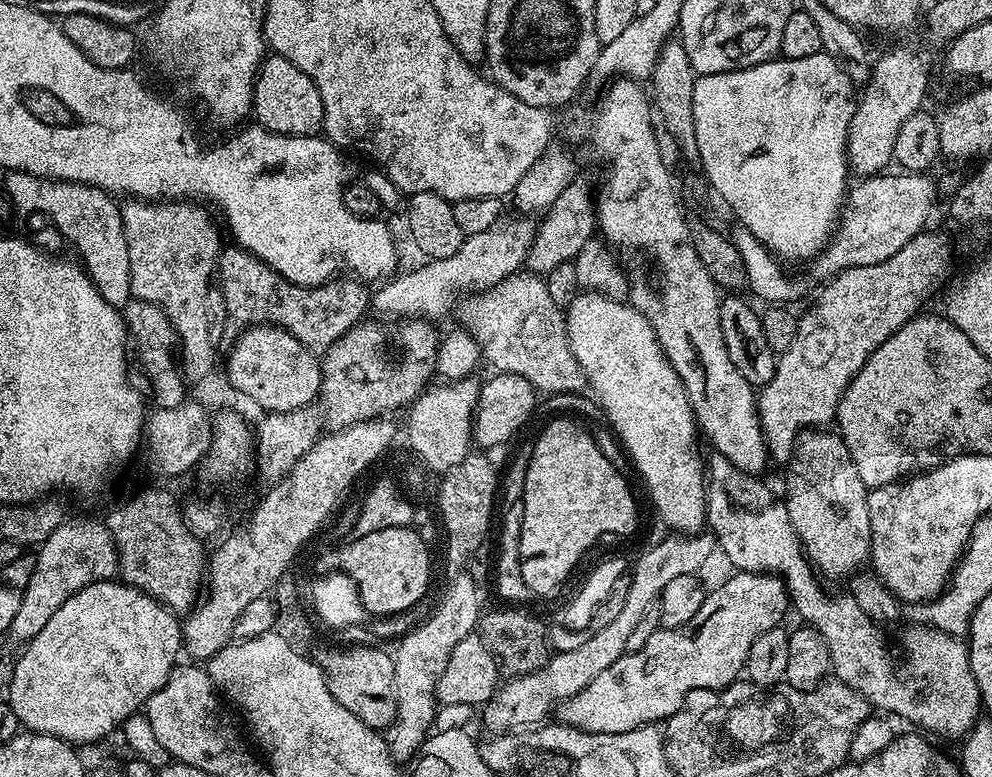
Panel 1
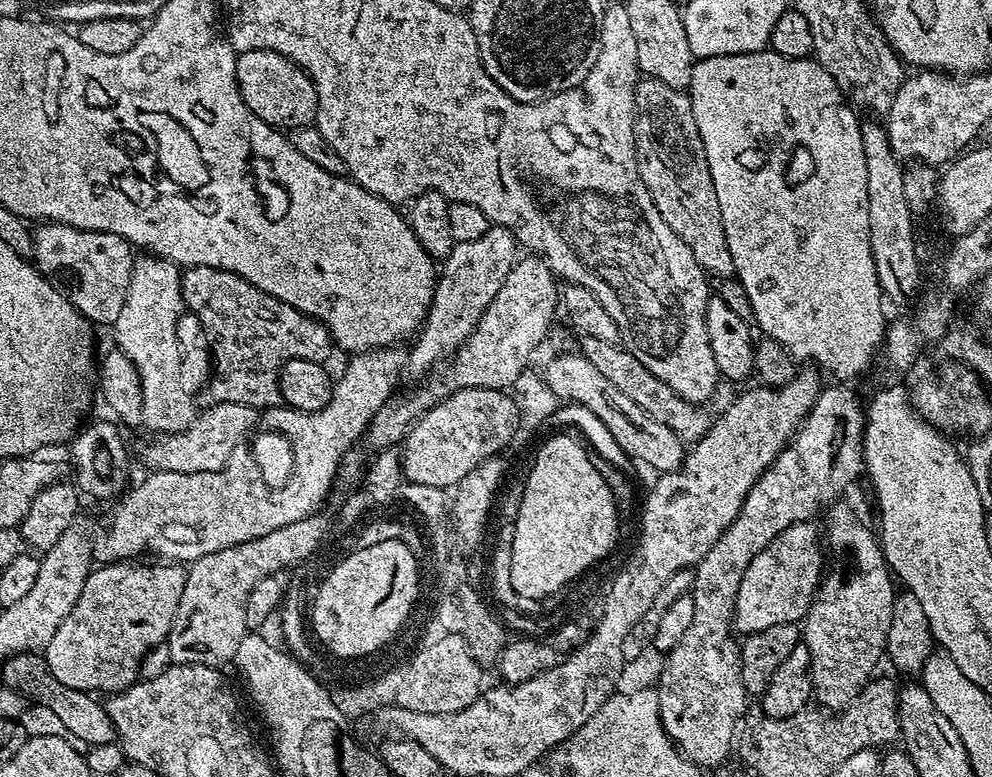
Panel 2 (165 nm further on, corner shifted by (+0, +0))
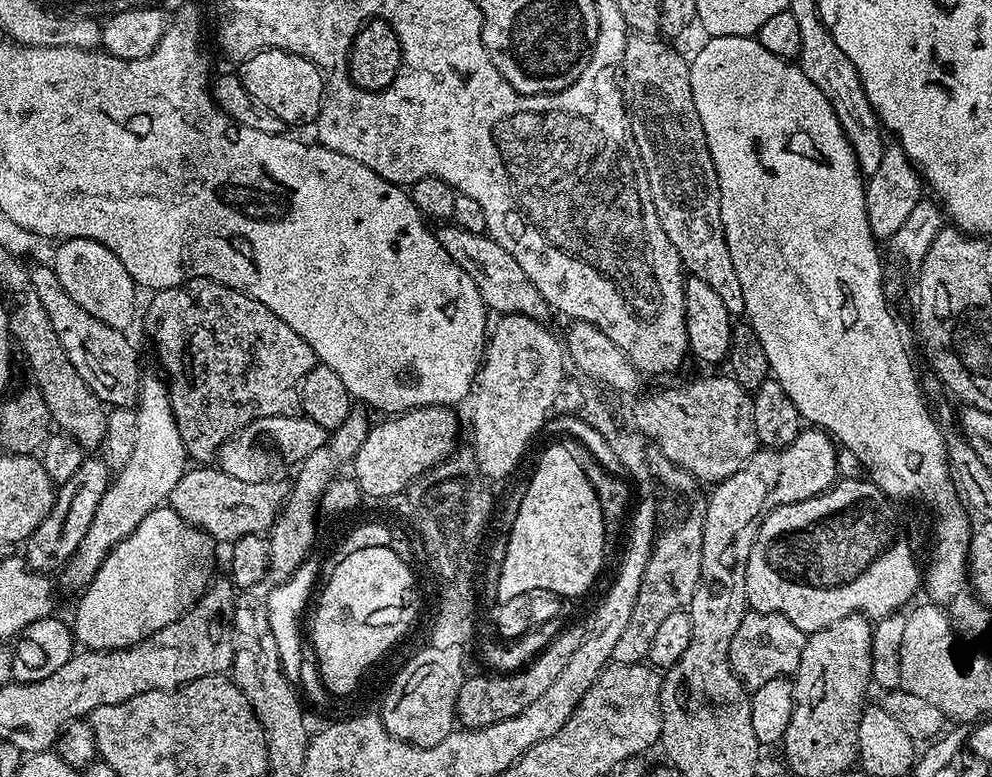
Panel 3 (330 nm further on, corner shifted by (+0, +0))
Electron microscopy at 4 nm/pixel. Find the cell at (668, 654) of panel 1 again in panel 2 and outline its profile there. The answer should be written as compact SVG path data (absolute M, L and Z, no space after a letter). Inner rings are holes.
M805 522L782 530L782 534L778 534L778 538L774 538L774 542L770 542L766 550L762 550L762 554L758 554L758 558L746 566L732 619L737 633L747 634L767 630L770 626L803 621L826 571L822 536L816 533L814 525Z

